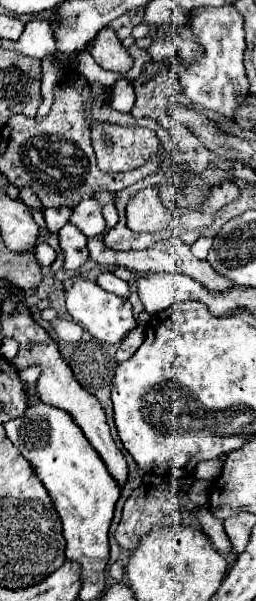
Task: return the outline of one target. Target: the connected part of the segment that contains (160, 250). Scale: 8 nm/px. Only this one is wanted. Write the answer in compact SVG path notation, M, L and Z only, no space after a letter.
M90 238L88 240L88 250L90 250L90 258L100 262L100 264L116 264L116 266L124 266L136 274L154 274L154 272L172 272L172 274L184 274L194 278L196 282L200 282L204 288L208 288L210 292L228 292L234 286L230 284L230 280L226 280L226 276L220 276L218 272L214 272L214 268L210 268L208 260L198 260L192 256L190 246L184 244L178 238L172 238L168 242L158 242L154 248L148 250L134 250L134 252L116 252L104 246L102 240L98 238Z

